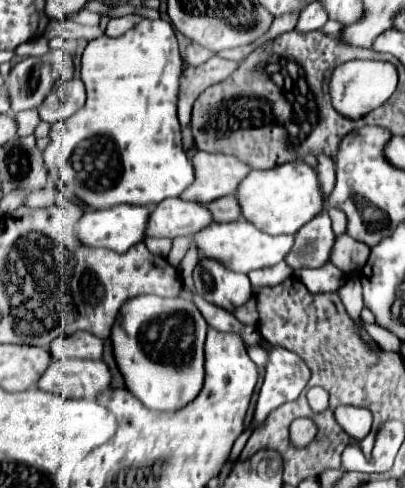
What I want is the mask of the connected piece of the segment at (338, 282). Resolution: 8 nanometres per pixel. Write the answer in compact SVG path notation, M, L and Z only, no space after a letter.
M323 265L319 269L297 269L295 277L311 291L311 293L333 293L345 283L345 275L335 271L335 265Z

